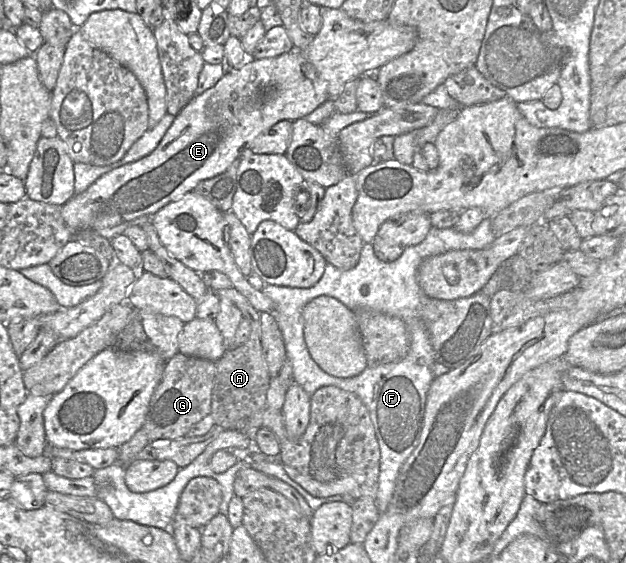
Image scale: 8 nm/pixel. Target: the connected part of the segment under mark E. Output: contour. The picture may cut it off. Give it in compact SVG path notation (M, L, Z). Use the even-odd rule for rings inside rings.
M293 48L274 58L248 58L239 70L225 74L214 87L195 96L176 116L153 152L104 174L84 192L75 194L62 205L61 215L71 231L71 239L79 230L101 230L140 217L152 217L167 204L192 192L199 182L224 173L244 151L251 150L253 142L259 136L275 124L283 120L294 122L302 119L329 98L327 83L303 51Z

